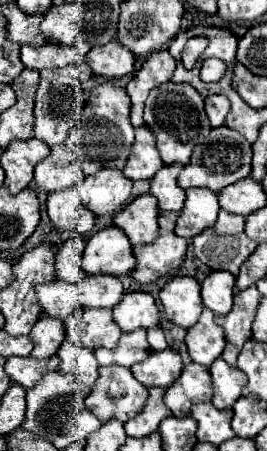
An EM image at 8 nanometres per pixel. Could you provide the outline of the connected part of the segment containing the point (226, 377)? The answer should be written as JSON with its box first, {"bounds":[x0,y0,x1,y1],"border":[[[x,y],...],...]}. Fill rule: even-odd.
{"bounds":[210,358,246,410],"border":[[[218,358],[210,366],[210,374],[212,374],[212,382],[214,382],[212,404],[220,410],[232,408],[234,402],[242,396],[242,388],[246,386],[244,372],[228,366],[222,358]]]}

